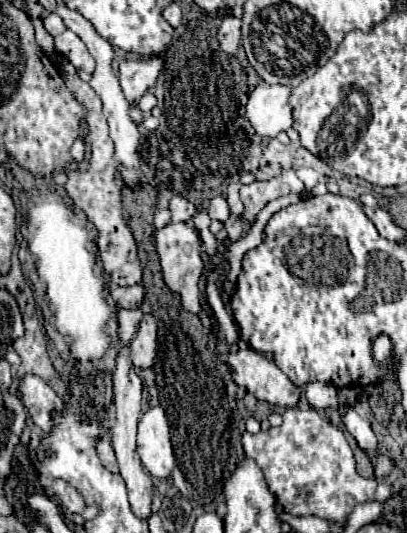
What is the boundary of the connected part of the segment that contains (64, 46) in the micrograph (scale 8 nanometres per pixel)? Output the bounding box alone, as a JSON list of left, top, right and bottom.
[54,31,94,73]

